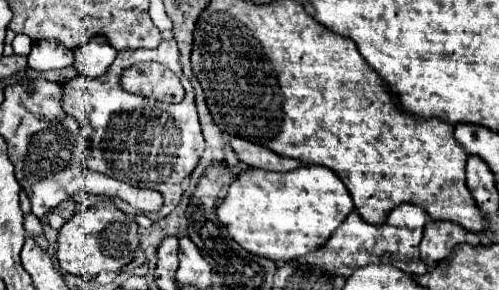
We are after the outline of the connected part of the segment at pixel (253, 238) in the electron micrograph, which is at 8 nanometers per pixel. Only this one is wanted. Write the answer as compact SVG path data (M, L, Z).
M301 166L283 174L249 168L233 180L217 218L241 248L273 262L289 262L323 248L353 210L345 184L325 166Z

